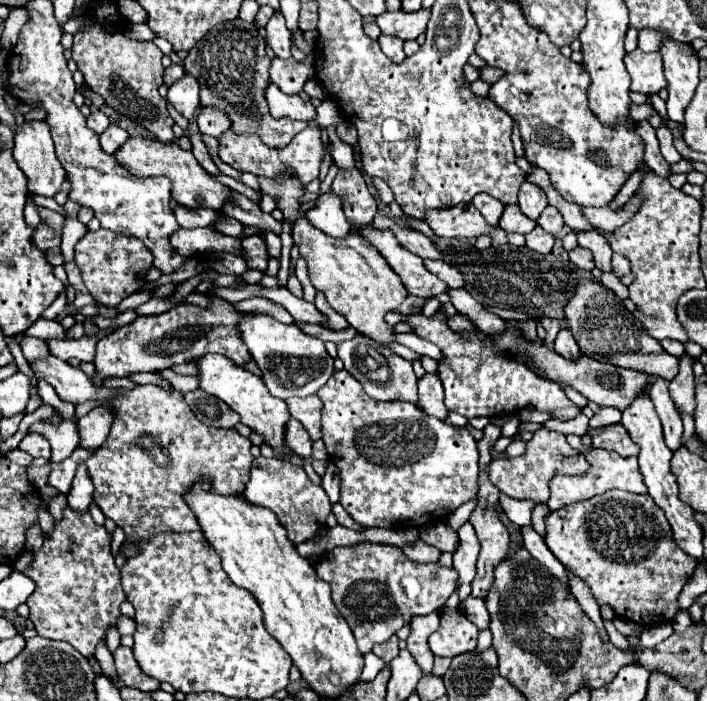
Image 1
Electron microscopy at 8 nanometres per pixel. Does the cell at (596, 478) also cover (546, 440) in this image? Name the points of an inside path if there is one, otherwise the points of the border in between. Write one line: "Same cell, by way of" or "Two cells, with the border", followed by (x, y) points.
Two cells, with the border (547, 504), (551, 494), (550, 482), (558, 474), (574, 477), (585, 475), (585, 473), (590, 471), (590, 463), (587, 461), (584, 453)

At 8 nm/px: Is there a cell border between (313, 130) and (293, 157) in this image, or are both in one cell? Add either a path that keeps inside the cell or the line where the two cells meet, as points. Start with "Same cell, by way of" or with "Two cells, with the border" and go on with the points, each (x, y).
Same cell, by way of (303, 145)

